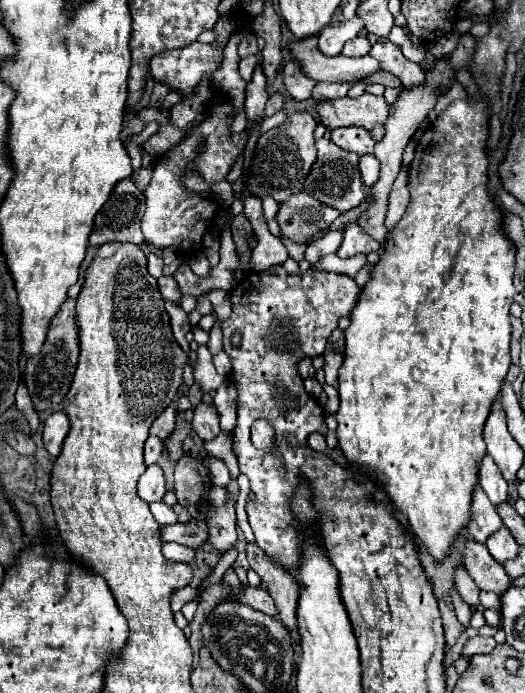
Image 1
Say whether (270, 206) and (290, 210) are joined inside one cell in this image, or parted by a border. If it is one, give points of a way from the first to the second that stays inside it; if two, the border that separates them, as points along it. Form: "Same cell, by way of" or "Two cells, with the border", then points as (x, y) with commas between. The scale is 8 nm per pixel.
Two cells, with the border (280, 203), (280, 208), (277, 212), (276, 219), (279, 223), (279, 228), (281, 228), (281, 232), (285, 237)

